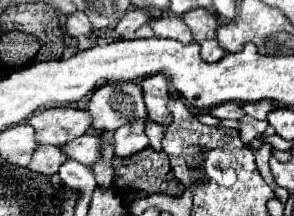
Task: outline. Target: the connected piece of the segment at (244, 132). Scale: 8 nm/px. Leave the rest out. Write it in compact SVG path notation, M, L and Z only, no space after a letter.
M244 116L240 118L240 138L244 140L244 144L250 144L250 140L262 134L266 126L268 126L266 120L252 120L252 116Z

